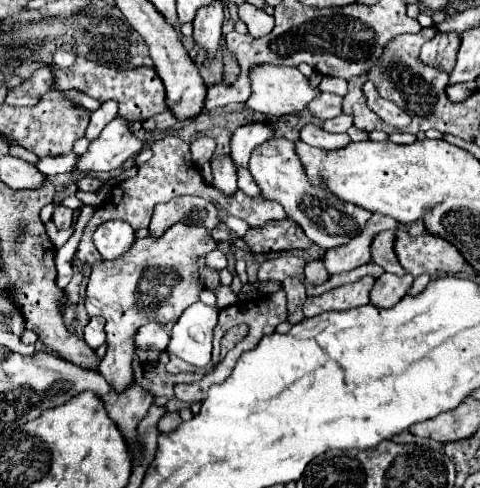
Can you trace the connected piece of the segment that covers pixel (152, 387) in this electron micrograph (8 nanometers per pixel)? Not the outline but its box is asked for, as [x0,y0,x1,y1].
[135,351,173,399]

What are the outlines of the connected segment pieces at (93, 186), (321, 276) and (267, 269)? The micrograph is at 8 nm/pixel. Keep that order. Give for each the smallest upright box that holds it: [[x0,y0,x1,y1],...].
[[77,175,101,191],[305,261,329,287],[257,255,303,281]]

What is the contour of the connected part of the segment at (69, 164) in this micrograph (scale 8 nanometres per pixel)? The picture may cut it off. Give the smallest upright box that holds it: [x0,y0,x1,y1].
[39,153,77,177]

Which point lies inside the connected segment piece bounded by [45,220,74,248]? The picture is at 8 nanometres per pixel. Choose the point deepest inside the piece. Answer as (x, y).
(59, 237)

